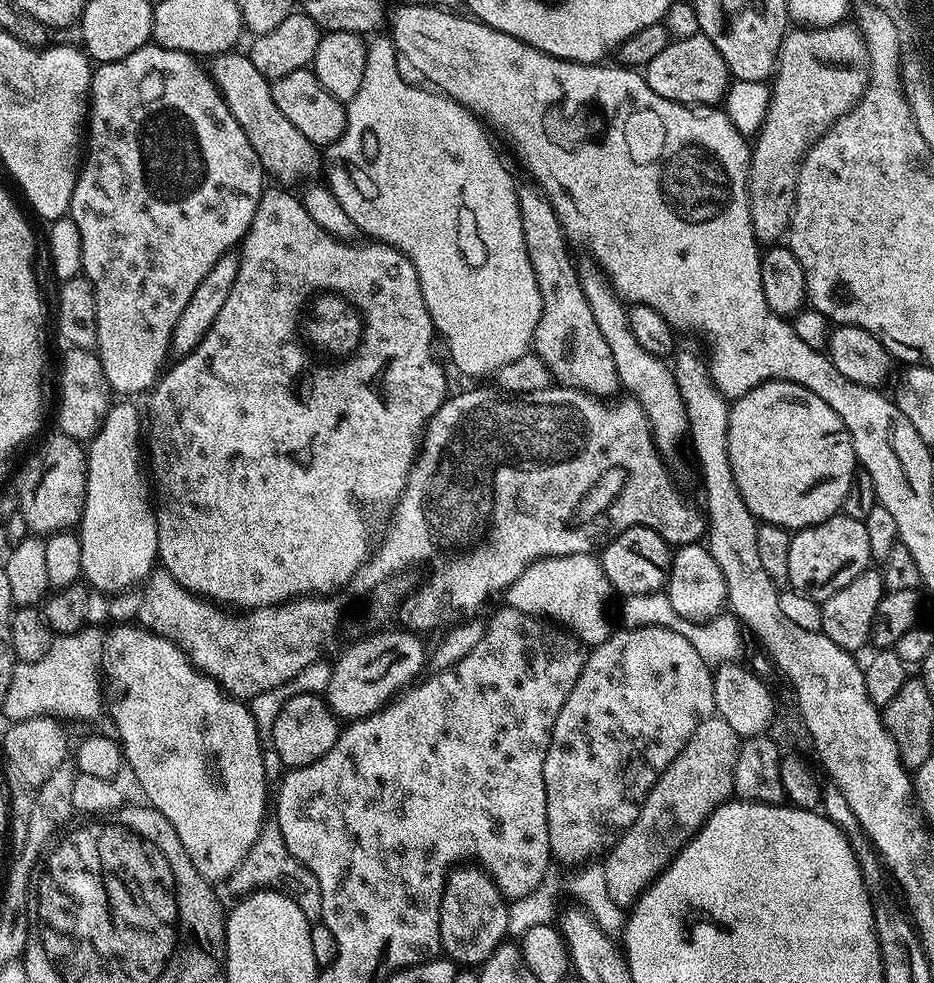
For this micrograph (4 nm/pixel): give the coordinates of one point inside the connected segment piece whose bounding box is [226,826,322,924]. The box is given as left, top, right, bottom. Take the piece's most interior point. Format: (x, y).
(268, 866)

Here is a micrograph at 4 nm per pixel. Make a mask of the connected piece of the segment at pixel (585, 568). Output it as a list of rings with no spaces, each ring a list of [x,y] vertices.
[[[583,552],[582,554],[572,554],[570,556],[551,556],[545,560],[539,560],[538,562],[531,564],[529,568],[525,570],[524,573],[522,573],[522,575],[509,586],[509,588],[504,589],[502,593],[502,599],[504,599],[503,603],[507,605],[507,607],[518,610],[519,612],[521,612],[522,614],[526,614],[527,616],[543,618],[545,621],[551,622],[567,630],[569,633],[571,633],[571,635],[575,636],[581,644],[585,646],[595,646],[601,644],[602,642],[606,642],[610,635],[610,627],[608,628],[608,612],[606,609],[604,609],[604,607],[606,607],[608,604],[608,595],[613,595],[613,592],[614,589],[612,583],[606,578],[604,568],[600,564],[599,559],[597,559],[595,555]]]

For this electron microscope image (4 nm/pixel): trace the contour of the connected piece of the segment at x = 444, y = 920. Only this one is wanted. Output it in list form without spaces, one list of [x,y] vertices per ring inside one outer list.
[[[456,866],[447,873],[440,907],[440,946],[447,959],[460,966],[480,966],[494,954],[499,944],[505,943],[508,936],[507,912],[508,904],[500,892],[495,879],[479,866]]]

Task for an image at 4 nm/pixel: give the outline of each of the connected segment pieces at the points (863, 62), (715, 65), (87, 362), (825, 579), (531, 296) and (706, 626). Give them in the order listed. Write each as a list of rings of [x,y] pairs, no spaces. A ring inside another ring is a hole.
[[[848,23],[793,27],[785,32],[782,46],[776,53],[774,79],[770,84],[769,106],[765,120],[754,136],[754,143],[750,148],[752,161],[748,164],[750,218],[756,239],[761,245],[771,245],[779,241],[776,240],[779,236],[781,239],[787,233],[792,223],[792,211],[796,205],[798,174],[806,154],[863,99],[864,92],[868,89],[872,71],[869,45],[860,28],[855,23]]]
[[[703,34],[695,35],[673,39],[662,54],[657,54],[646,65],[642,75],[650,90],[654,90],[654,94],[662,94],[662,98],[689,106],[716,106],[728,93],[730,73],[718,46]]]
[[[68,348],[60,364],[60,405],[56,408],[59,431],[81,442],[91,441],[98,434],[109,408],[114,403],[114,393],[106,382],[99,355],[90,348]]]
[[[843,514],[832,516],[826,522],[799,529],[790,542],[789,585],[811,600],[823,602],[830,594],[838,594],[842,586],[854,582],[873,563],[870,538],[863,520]]]
[[[384,38],[368,44],[362,86],[358,86],[358,94],[346,104],[348,114],[346,130],[342,138],[327,145],[322,156],[323,171],[328,171],[326,183],[331,188],[334,198],[342,202],[342,207],[346,210],[346,214],[350,214],[357,229],[368,235],[365,237],[381,244],[388,244],[391,248],[397,248],[404,257],[412,261],[420,279],[422,298],[432,319],[432,327],[439,335],[441,332],[448,339],[448,352],[452,355],[453,366],[464,376],[491,377],[507,364],[513,364],[518,358],[525,356],[532,348],[532,335],[538,326],[544,306],[538,282],[534,278],[534,266],[530,266],[530,258],[526,254],[526,242],[522,238],[522,218],[518,210],[516,193],[518,180],[508,173],[507,166],[500,161],[495,146],[488,141],[488,136],[484,133],[485,125],[478,121],[470,109],[463,108],[459,102],[439,91],[429,90],[427,87],[415,88],[414,85],[407,84],[400,77],[400,68],[396,65],[396,60],[398,61],[398,53],[391,39]]]
[[[651,592],[650,594],[634,594],[633,596],[623,597],[624,605],[620,608],[620,616],[624,619],[622,622],[624,628],[665,628],[674,630],[674,634],[682,634],[698,654],[707,660],[709,665],[719,666],[737,659],[740,647],[743,646],[744,640],[740,637],[742,625],[735,616],[731,614],[721,614],[713,620],[697,622],[682,618],[682,614],[677,614],[674,606],[670,606],[670,598],[663,592]]]

